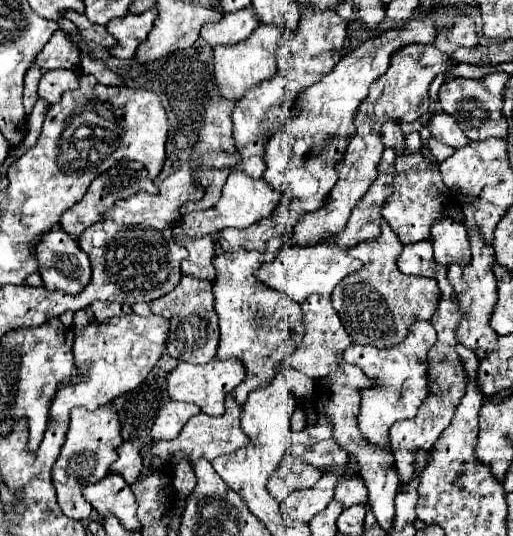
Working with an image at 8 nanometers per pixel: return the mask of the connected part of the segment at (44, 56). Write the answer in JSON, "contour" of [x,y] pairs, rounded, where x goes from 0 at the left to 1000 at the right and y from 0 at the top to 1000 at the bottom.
{"contour":[[[109,56],[97,78],[86,86],[86,93],[70,104],[66,123],[78,131],[148,131],[156,123],[156,97],[144,86],[144,78],[129,67],[129,60]]]}

